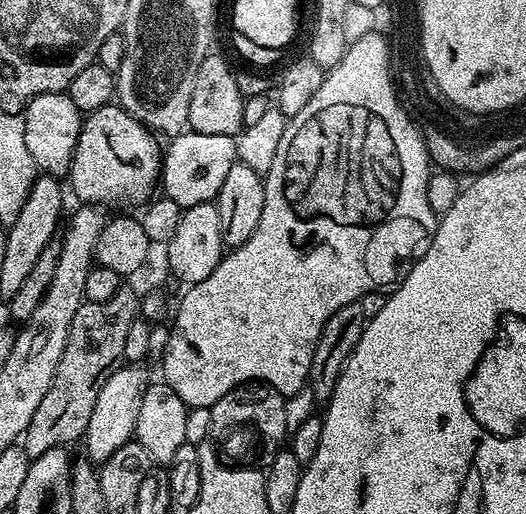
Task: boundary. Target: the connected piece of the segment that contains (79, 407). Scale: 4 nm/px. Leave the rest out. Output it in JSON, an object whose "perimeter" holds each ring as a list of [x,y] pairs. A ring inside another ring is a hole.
{"perimeter":[[[121,286],[114,298],[106,298],[106,302],[85,302],[78,314],[74,314],[54,382],[50,390],[46,390],[46,398],[42,398],[38,410],[34,410],[34,418],[30,418],[30,426],[22,437],[22,447],[29,457],[46,454],[51,448],[72,446],[83,437],[90,414],[94,414],[94,402],[98,402],[98,394],[102,386],[106,386],[106,378],[121,367],[126,334],[130,334],[130,326],[140,311],[138,296],[136,298],[128,286]]]}

